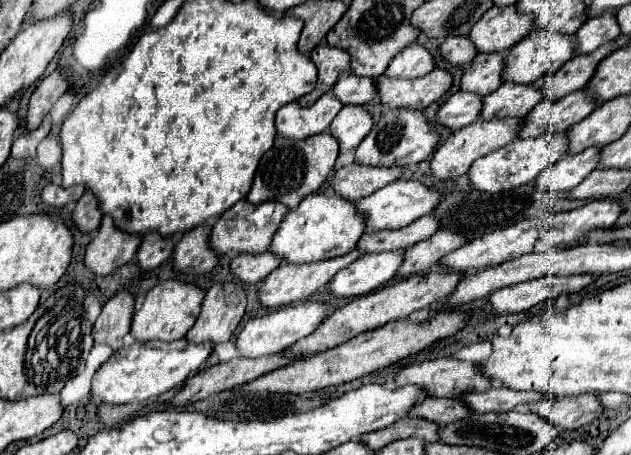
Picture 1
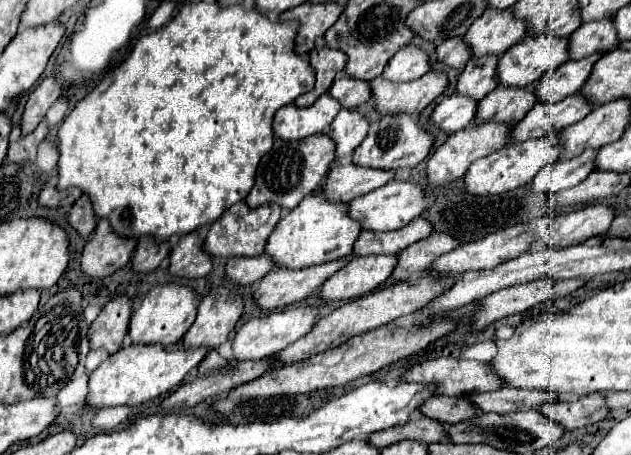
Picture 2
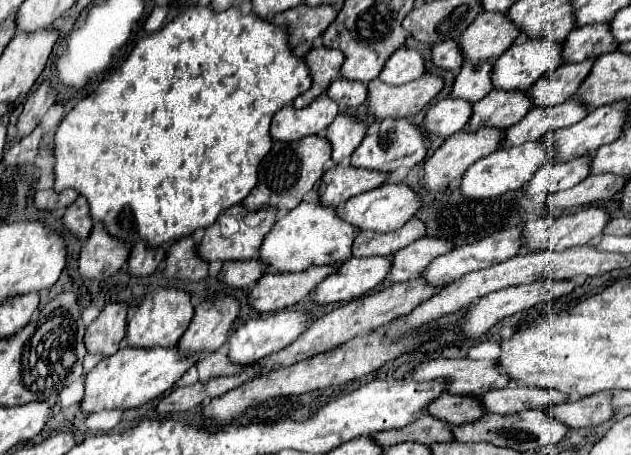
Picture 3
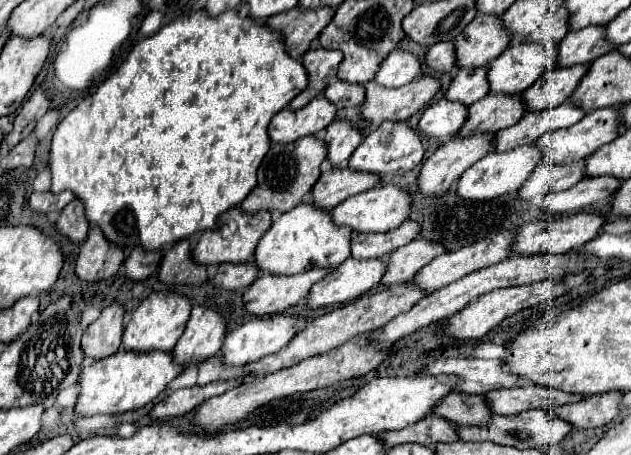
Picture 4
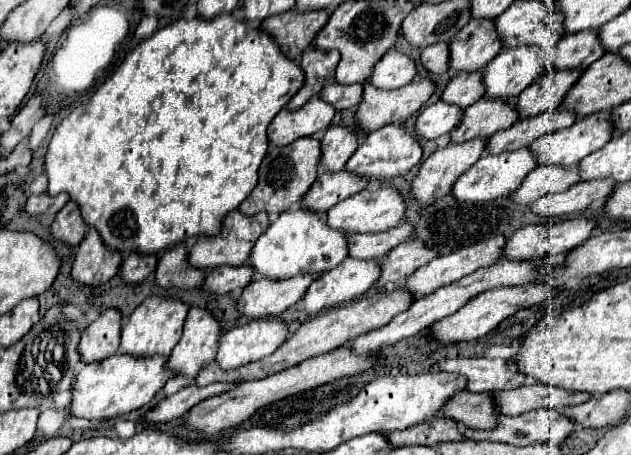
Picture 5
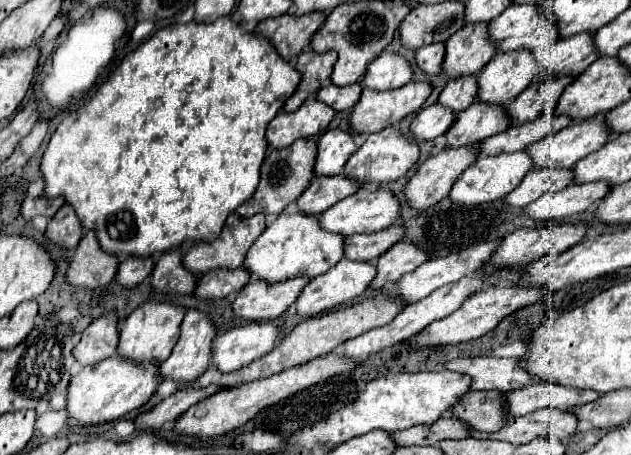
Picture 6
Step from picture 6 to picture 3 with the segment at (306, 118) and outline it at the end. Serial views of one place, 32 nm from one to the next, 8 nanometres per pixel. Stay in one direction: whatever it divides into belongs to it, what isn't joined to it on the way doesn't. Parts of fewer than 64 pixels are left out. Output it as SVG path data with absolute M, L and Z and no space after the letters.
M318 96L310 106L296 110L292 106L284 106L274 118L270 126L272 140L278 142L292 142L300 140L304 136L316 134L336 118L338 106L334 100L328 100L328 96Z

